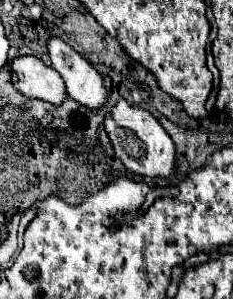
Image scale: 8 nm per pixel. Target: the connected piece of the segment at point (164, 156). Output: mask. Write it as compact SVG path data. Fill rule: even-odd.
M119 97L117 105L107 113L107 135L115 147L115 155L129 171L147 177L169 177L173 173L175 145L161 123L149 111L135 107Z

